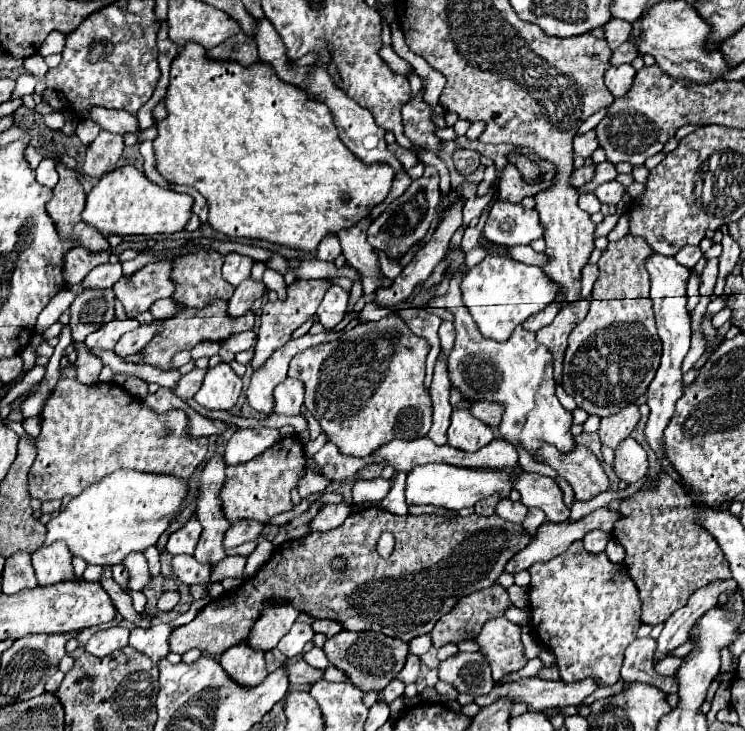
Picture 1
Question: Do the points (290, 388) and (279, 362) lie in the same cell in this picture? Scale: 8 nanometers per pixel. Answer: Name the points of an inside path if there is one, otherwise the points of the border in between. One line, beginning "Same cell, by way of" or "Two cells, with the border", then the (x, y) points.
Two cells, with the border (273, 412), (273, 393), (275, 387), (277, 387), (279, 383), (282, 383), (288, 376)

